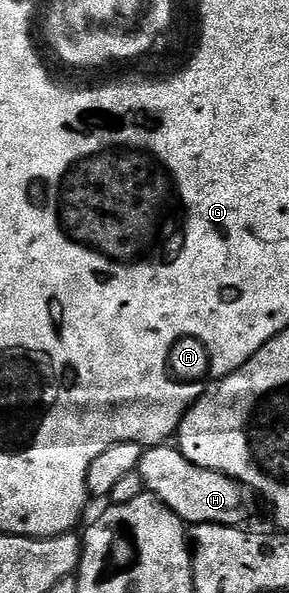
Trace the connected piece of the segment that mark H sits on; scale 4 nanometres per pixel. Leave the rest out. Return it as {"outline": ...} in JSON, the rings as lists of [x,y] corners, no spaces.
{"outline":[[[163,443],[143,452],[137,470],[144,479],[146,492],[167,505],[187,526],[236,525],[245,526],[254,513],[256,495],[246,485],[233,481],[220,471],[196,467],[173,444]]]}

